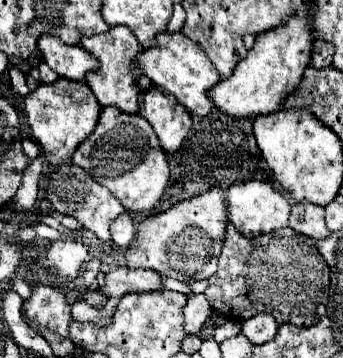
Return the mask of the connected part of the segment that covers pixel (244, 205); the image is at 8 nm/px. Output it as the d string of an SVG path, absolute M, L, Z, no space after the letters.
M248 181L232 185L228 189L228 215L238 233L242 233L244 237L258 237L288 225L290 203L272 185L264 181Z

